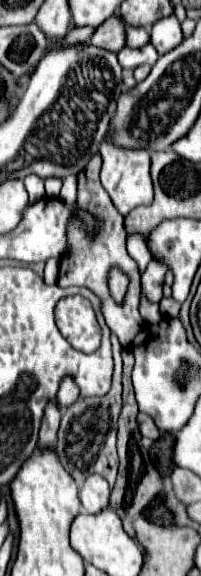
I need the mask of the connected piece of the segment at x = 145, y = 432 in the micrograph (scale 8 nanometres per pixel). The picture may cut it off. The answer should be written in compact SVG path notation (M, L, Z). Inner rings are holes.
M138 414L138 428L140 428L140 434L142 436L146 436L146 438L150 438L150 440L158 440L160 438L160 432L158 432L158 428L156 428L156 424L154 424L154 420L148 416L148 414Z

